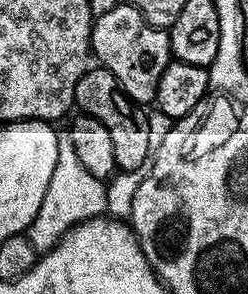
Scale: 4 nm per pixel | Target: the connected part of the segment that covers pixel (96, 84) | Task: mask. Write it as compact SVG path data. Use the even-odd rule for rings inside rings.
M87 68L76 83L74 93L74 106L81 113L92 116L108 128L112 148L116 155L116 167L119 171L143 169L144 160L152 153L148 148L148 120L150 114L147 113L139 103L132 101L128 95L120 88L116 76L112 72L101 68Z

